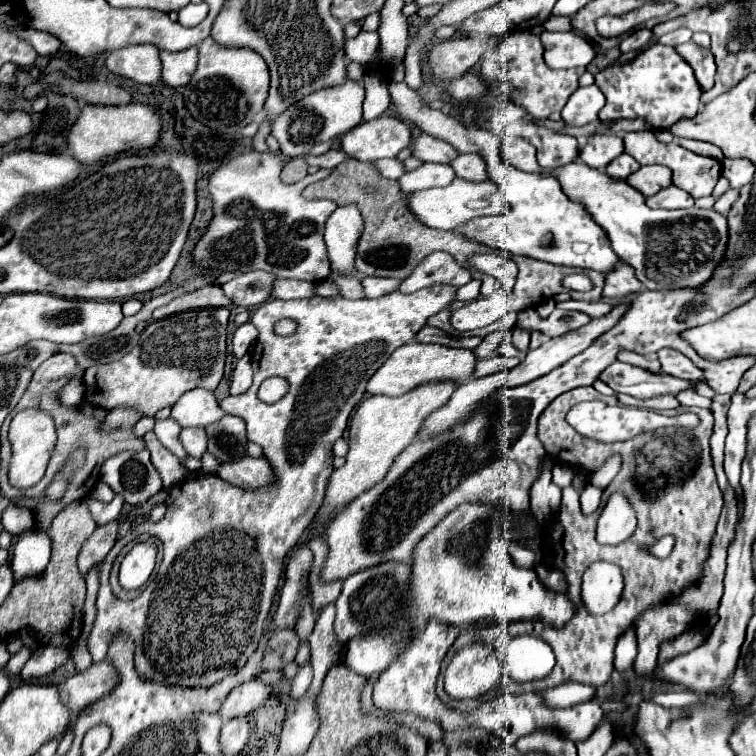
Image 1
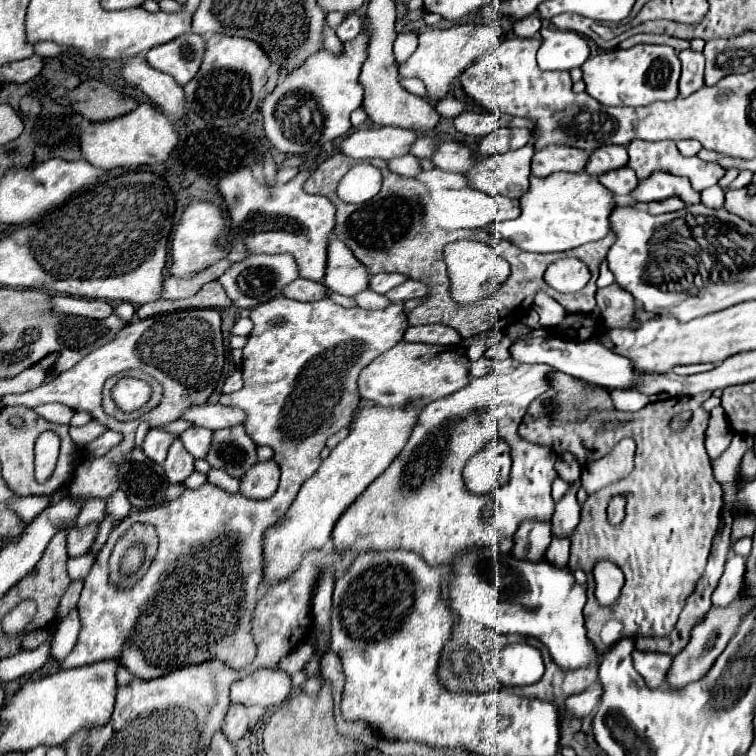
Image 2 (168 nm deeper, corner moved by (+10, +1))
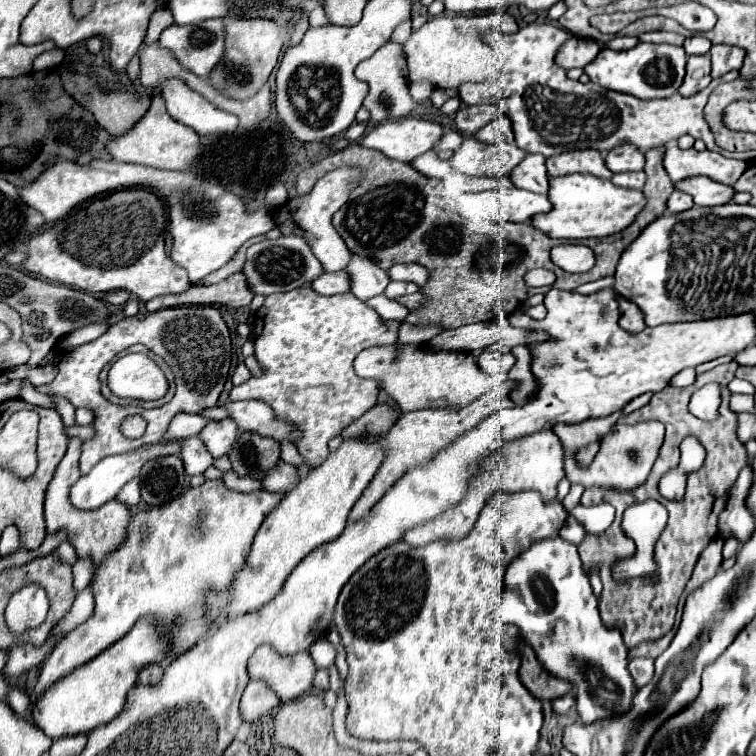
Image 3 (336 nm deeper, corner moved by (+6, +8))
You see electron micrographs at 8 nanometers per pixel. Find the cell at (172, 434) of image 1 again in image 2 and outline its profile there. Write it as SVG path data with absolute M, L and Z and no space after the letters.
M176 440L170 446L168 458L164 462L164 470L170 482L184 482L194 472L194 456L186 452L180 440Z

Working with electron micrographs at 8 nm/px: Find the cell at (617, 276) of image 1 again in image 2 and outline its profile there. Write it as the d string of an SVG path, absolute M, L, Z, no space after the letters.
M616 284L602 288L596 292L596 302L598 302L598 310L604 318L604 322L610 328L638 328L640 322L636 322L634 314L634 298L630 296L630 292L618 288Z

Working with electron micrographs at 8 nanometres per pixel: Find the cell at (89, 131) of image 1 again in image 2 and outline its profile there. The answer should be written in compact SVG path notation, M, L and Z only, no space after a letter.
M140 104L134 112L120 116L118 120L98 122L98 124L84 124L80 150L82 156L104 170L112 168L140 168L140 166L152 166L162 164L170 158L174 148L178 146L178 132L174 124L158 110L154 110L152 104Z

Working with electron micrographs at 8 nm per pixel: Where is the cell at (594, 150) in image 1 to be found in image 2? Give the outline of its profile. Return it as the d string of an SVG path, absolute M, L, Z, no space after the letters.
M606 146L606 148L598 148L590 156L590 164L586 164L586 172L600 176L610 170L624 168L626 164L628 164L628 152L624 146Z

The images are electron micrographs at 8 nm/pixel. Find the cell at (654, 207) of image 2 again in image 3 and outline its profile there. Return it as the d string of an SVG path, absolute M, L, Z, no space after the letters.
M674 191L674 193L668 197L668 201L666 201L668 213L686 211L686 209L690 209L692 205L694 205L694 203L692 203L692 197L686 195L686 193L682 193L682 191Z

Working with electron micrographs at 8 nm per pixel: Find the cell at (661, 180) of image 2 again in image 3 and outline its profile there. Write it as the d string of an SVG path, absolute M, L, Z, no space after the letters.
M688 177L686 181L674 183L674 189L690 193L696 205L722 205L728 203L730 197L734 195L734 189L716 181L710 181L708 177Z

